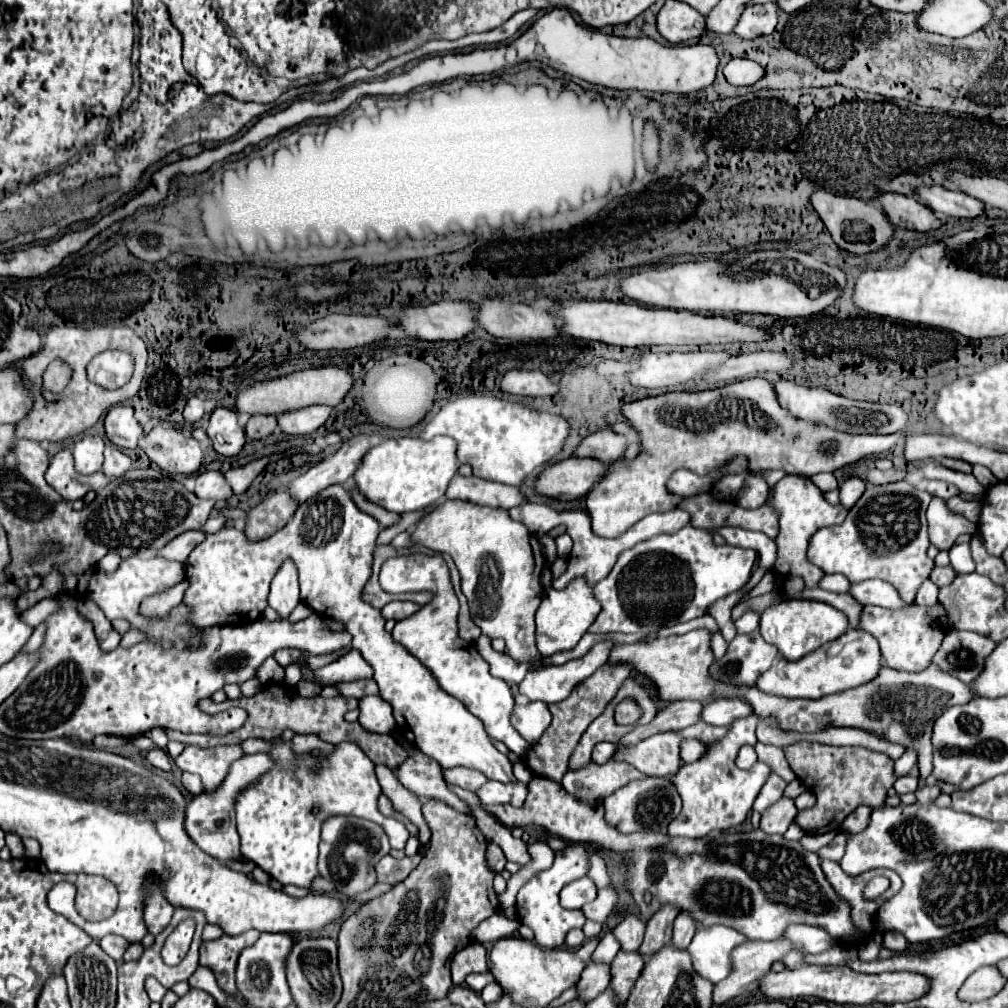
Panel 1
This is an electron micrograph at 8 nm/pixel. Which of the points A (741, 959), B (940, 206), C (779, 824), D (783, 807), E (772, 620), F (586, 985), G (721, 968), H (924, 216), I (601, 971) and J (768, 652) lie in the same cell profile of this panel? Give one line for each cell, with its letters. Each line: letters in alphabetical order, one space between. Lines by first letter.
A
B
C D
E
F I
G
H
J

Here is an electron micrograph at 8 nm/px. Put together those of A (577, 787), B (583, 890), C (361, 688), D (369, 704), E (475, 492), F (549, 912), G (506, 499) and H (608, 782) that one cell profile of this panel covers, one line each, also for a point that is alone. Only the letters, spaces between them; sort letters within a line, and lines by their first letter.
A H
B
C
D
E G
F

